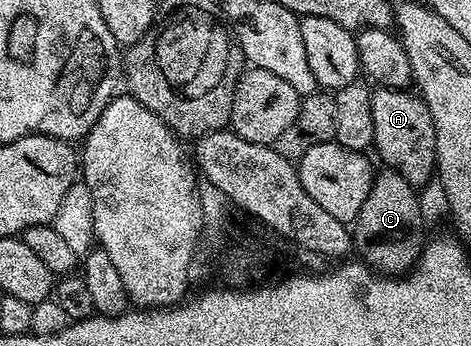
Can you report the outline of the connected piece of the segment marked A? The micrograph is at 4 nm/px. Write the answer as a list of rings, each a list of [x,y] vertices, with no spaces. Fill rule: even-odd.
[[[378,88],[370,97],[370,105],[372,106],[372,130],[374,131],[373,151],[378,151],[379,158],[386,163],[383,165],[385,165],[389,171],[395,172],[404,178],[405,182],[408,182],[415,190],[421,190],[425,184],[430,183],[436,176],[436,165],[434,163],[434,159],[436,158],[436,136],[434,134],[434,127],[432,126],[432,114],[428,110],[428,106],[422,100],[421,95],[404,88]]]

